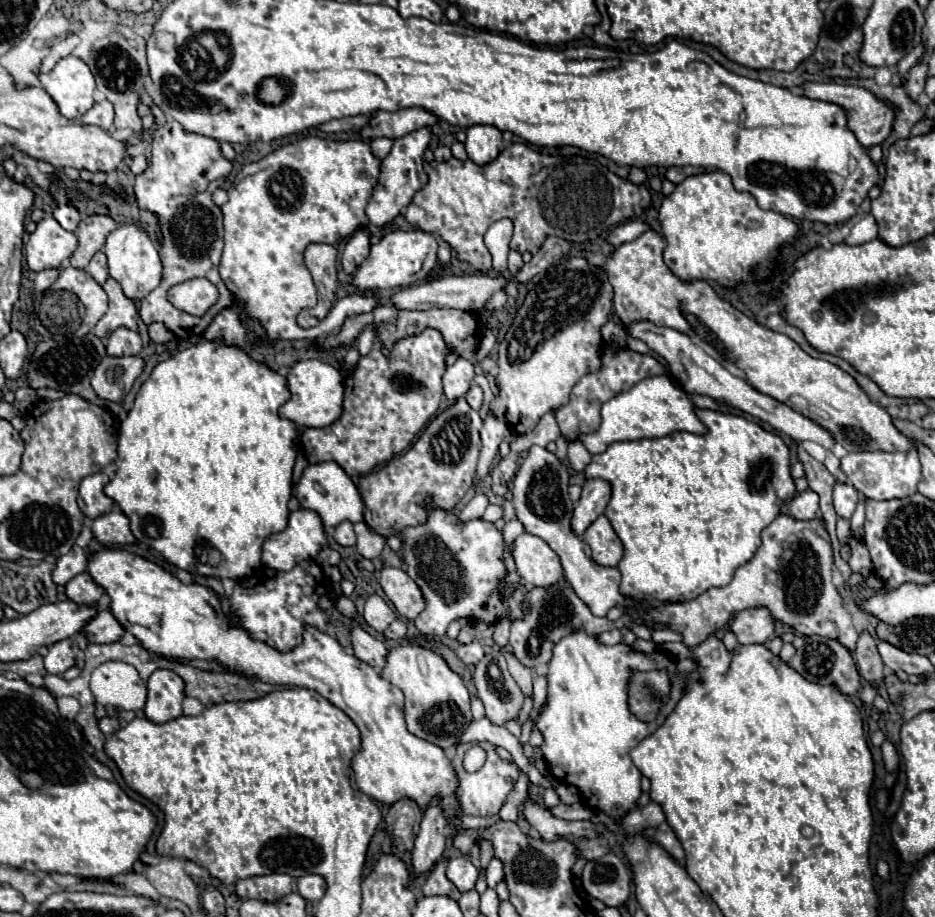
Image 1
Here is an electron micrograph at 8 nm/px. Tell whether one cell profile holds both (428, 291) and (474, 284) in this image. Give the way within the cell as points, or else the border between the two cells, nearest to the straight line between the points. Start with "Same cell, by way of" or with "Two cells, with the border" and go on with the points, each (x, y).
Same cell, by way of (451, 286)

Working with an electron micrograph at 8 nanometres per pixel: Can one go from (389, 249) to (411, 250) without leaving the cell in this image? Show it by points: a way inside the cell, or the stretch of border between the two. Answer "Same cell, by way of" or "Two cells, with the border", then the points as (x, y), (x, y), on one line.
Same cell, by way of (400, 251)

